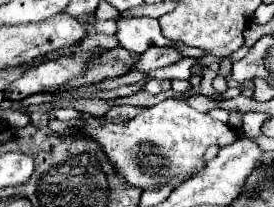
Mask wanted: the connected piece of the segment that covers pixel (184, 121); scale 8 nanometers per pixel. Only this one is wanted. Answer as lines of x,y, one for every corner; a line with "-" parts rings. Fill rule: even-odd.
166,99
158,105
142,107
140,115
120,123
110,123
104,117
86,113
86,119
80,119
80,125
70,127
64,135
78,137
80,133
88,133
92,141
98,141
100,149
104,149
112,165
116,165
120,177
124,177
128,185
140,185
142,191
160,189
164,185
174,189
180,181
186,181
192,173
200,173
200,169
204,169
204,153
210,145
222,149
238,139
230,125
212,119
208,113
196,111
182,99

